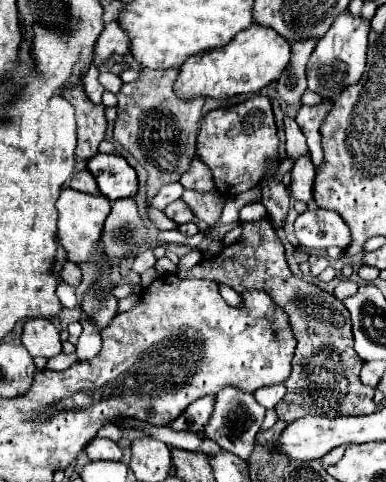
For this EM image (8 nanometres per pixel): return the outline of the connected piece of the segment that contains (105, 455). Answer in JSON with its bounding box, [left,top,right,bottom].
[86,439,122,461]

